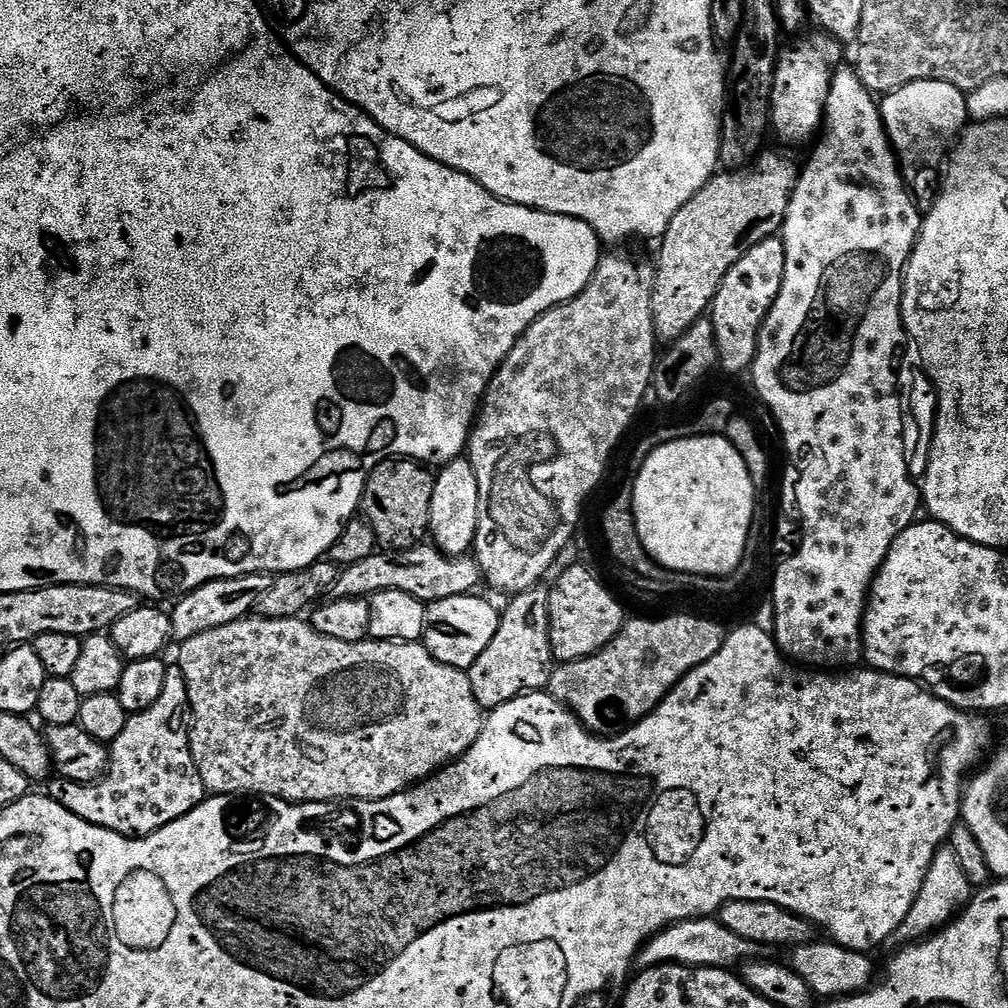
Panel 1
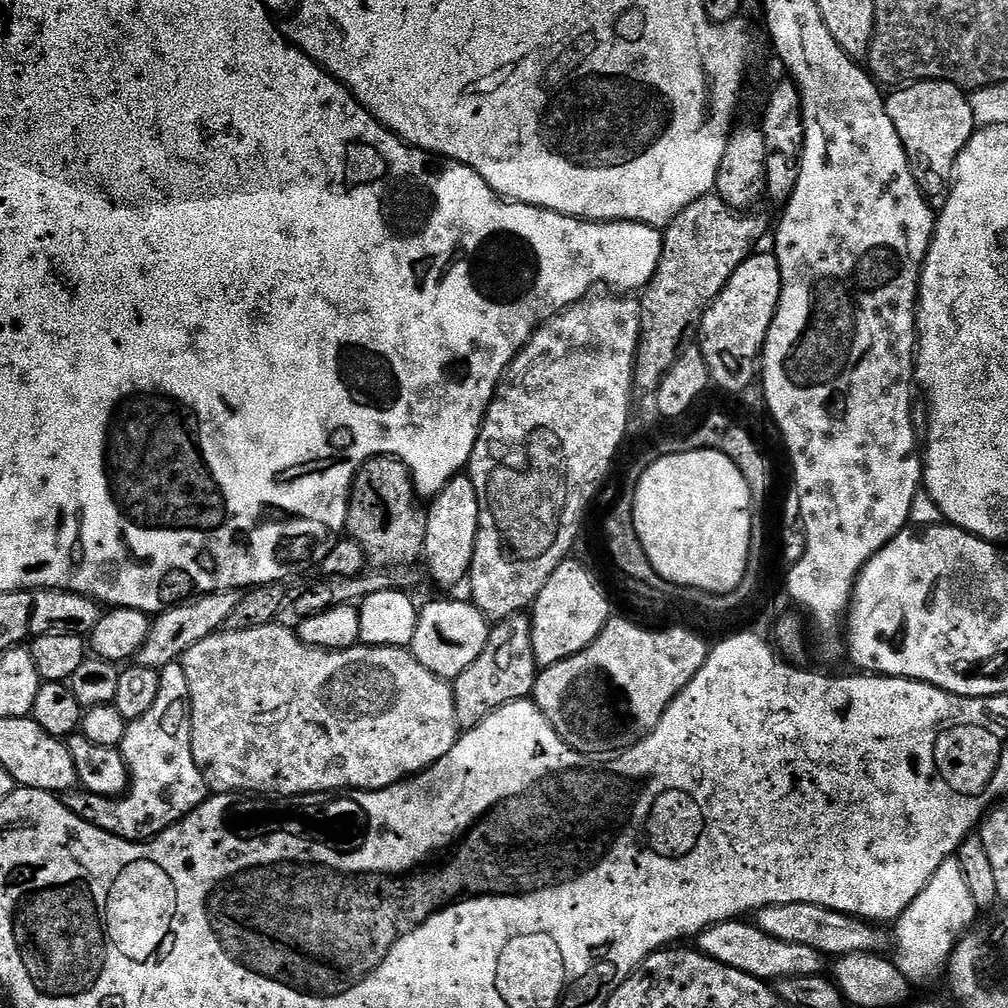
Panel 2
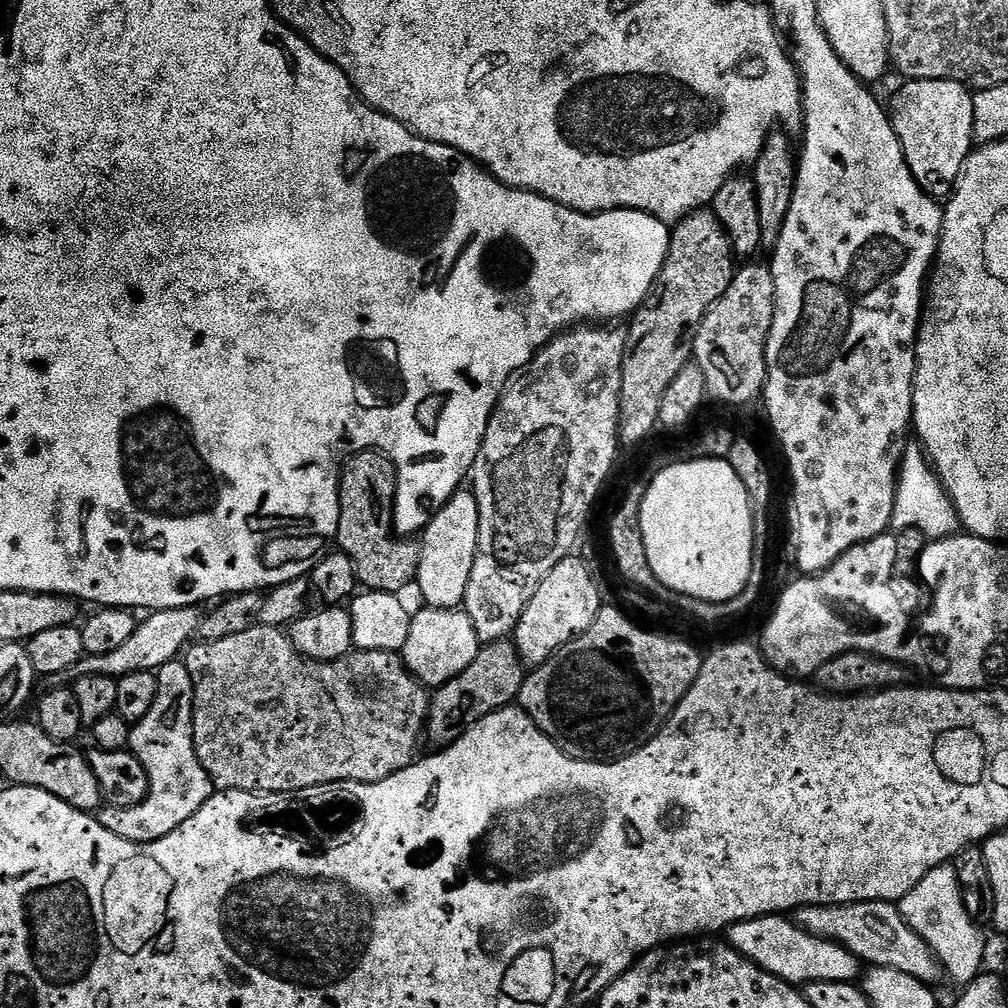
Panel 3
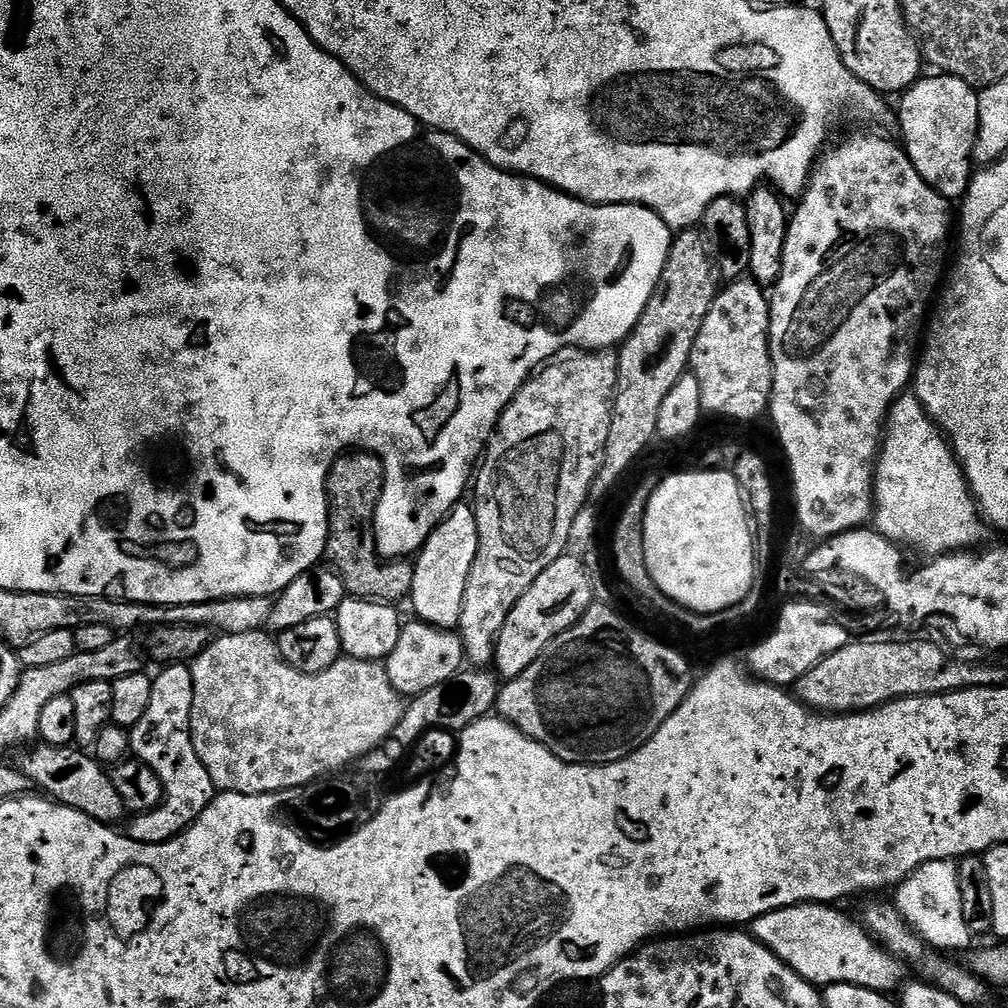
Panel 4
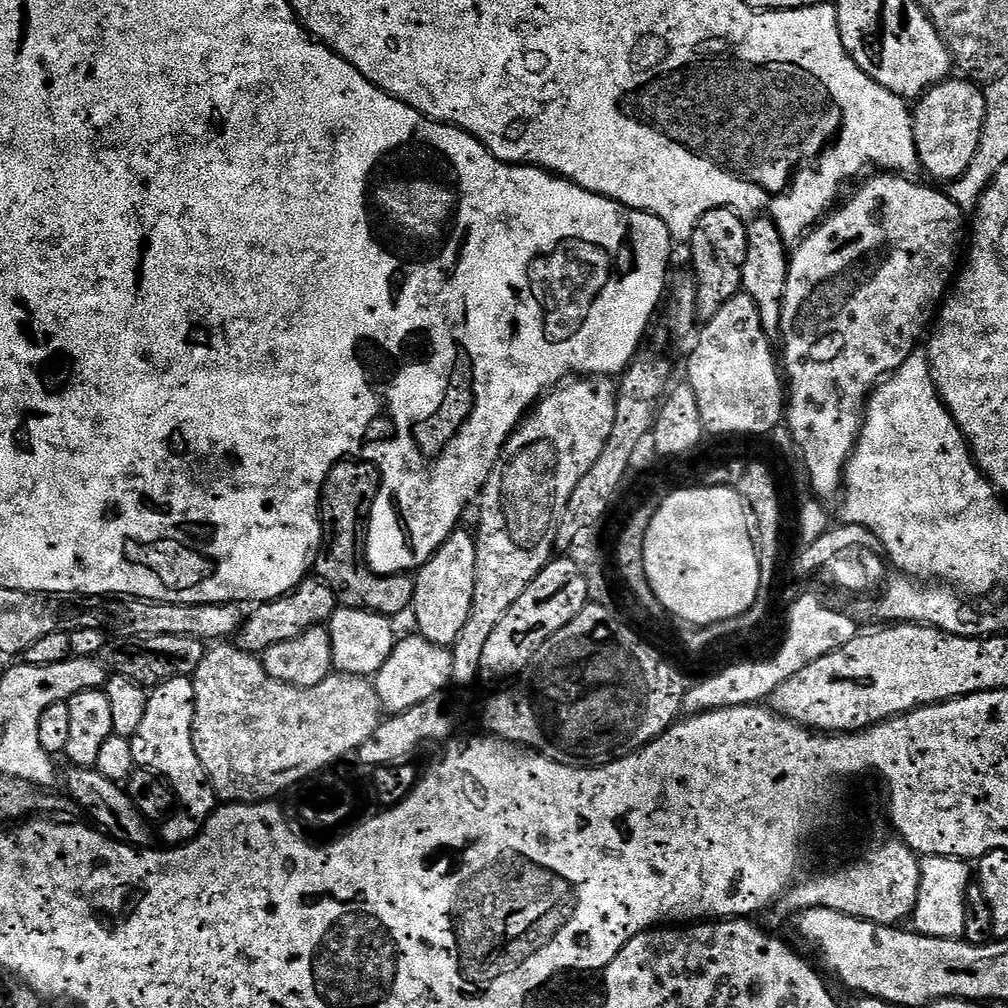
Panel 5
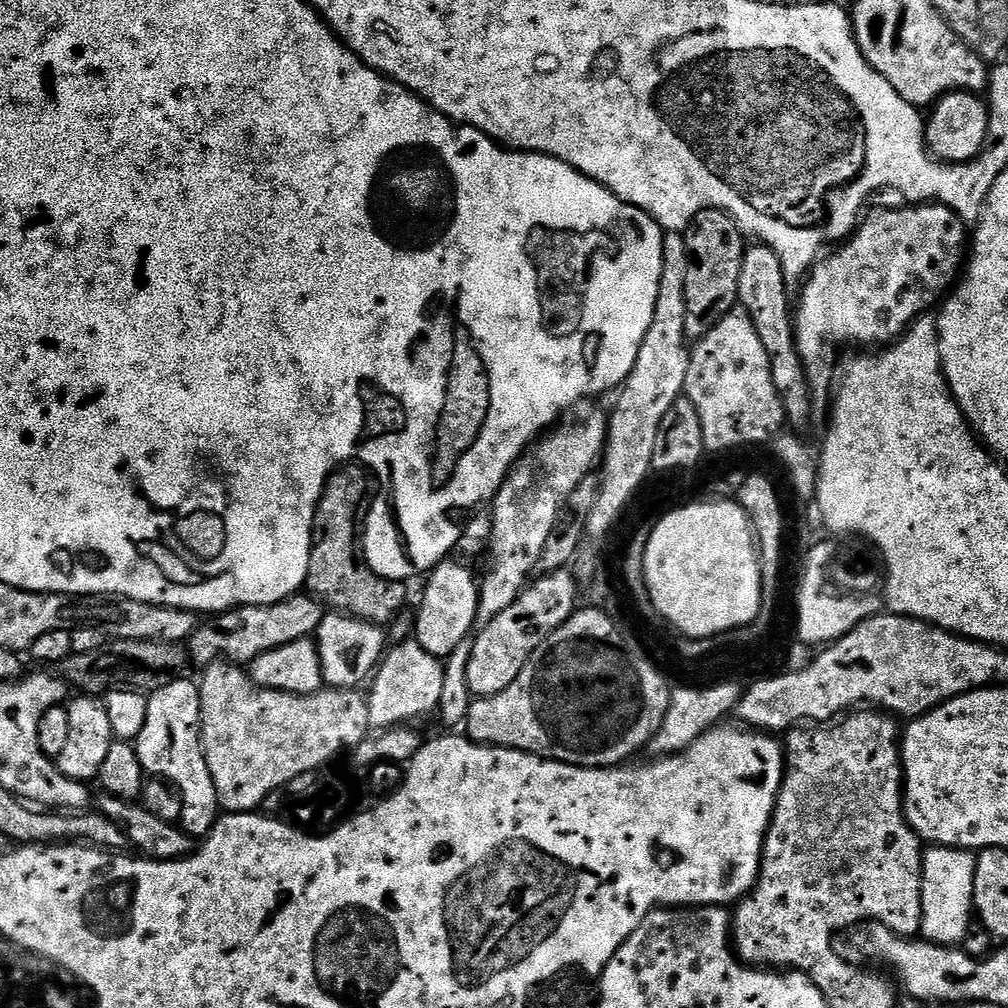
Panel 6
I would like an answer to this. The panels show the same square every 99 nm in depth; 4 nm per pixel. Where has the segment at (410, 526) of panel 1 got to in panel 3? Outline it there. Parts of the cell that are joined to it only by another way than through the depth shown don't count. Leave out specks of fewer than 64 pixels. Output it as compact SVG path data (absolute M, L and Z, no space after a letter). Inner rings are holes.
M375 450L358 452L343 465L340 517L334 544L347 554L350 562L354 562L357 581L370 592L403 593L403 588L408 583L411 585L418 574L420 545L415 539L394 535L392 508L395 504L396 467L384 453Z

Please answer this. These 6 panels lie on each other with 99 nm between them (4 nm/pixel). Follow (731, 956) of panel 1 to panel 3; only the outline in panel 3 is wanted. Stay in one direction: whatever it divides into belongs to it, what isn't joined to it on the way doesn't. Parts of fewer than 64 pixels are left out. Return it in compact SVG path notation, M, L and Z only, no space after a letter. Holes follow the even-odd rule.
M784 914L759 916L753 920L738 922L727 929L726 940L749 962L782 978L787 984L797 986L814 982L847 984L855 981L862 972L862 961L850 950L835 944L832 940L802 930Z

